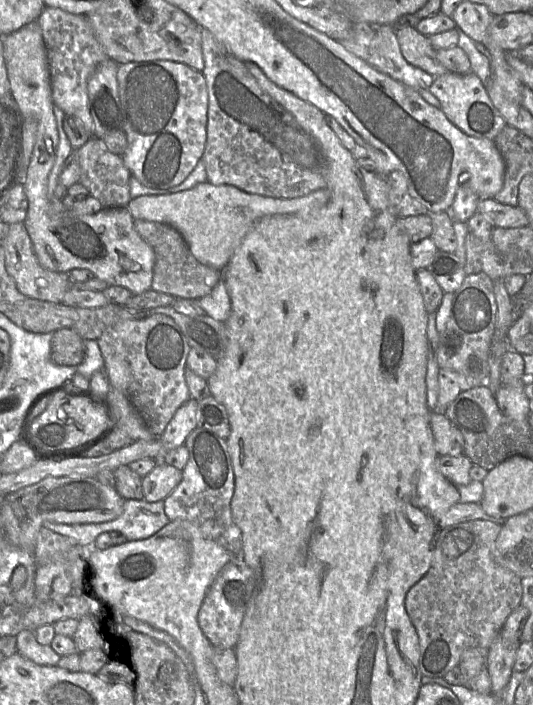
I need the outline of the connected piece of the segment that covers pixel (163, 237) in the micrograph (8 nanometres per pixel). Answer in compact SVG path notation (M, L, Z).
M134 219L134 228L155 253L152 289L174 296L175 298L200 299L208 295L222 279L222 271L200 263L173 226L142 219Z

